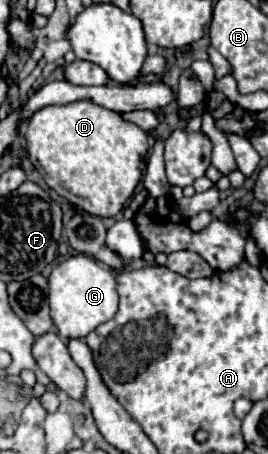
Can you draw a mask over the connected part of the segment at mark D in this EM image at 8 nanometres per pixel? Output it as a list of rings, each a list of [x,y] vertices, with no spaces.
[[[87,100],[71,102],[65,106],[45,106],[35,112],[29,118],[25,142],[29,160],[43,174],[51,189],[71,204],[81,206],[85,212],[99,218],[117,216],[123,210],[125,202],[133,196],[133,190],[143,176],[145,156],[149,152],[149,134],[145,130],[131,122],[125,122],[117,112],[111,112]]]

